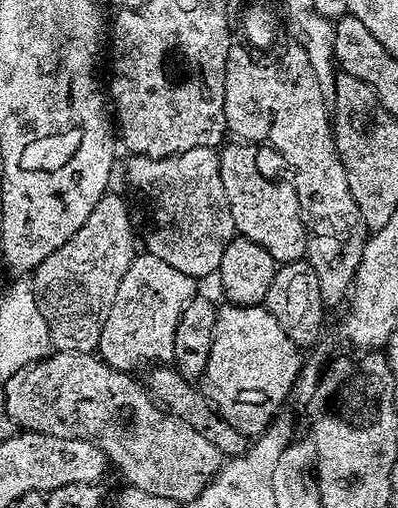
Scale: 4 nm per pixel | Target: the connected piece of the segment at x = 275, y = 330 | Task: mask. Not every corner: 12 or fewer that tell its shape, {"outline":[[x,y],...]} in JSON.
{"outline":[[223,304],[200,388],[256,439],[304,357],[265,304]]}

